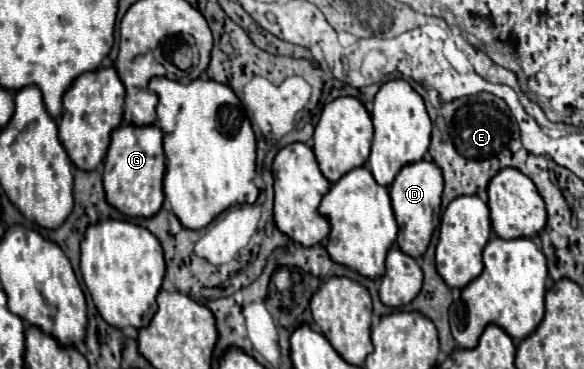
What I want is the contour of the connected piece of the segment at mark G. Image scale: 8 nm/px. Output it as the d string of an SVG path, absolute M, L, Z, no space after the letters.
M121 125L111 133L111 145L105 155L103 187L107 201L129 217L151 217L163 205L163 131L157 125Z

